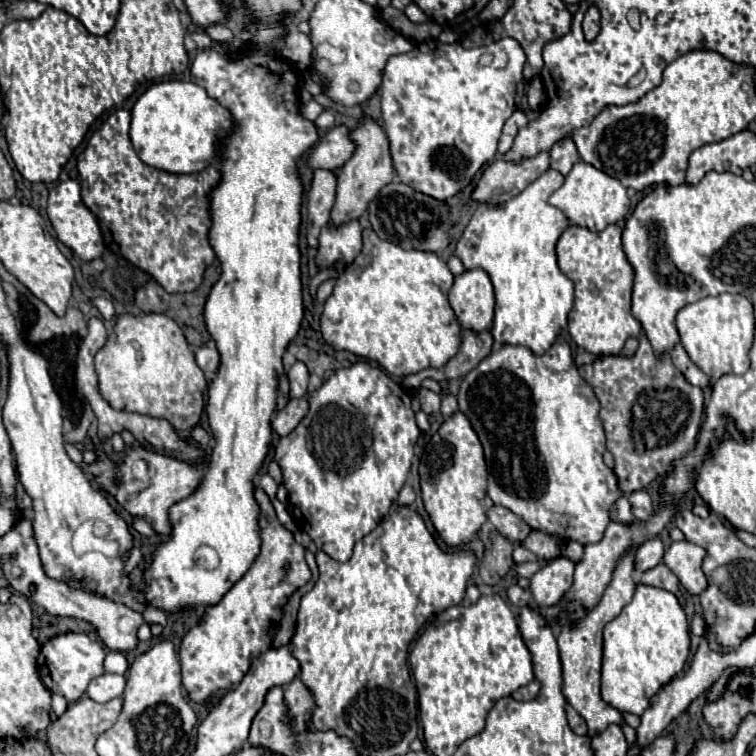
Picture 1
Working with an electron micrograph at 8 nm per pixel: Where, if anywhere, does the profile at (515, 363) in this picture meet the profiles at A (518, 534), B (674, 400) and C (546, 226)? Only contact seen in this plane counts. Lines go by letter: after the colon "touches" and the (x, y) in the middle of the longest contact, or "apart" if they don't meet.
A: touches (514, 513)
B: touches (598, 404)
C: touches (526, 348)

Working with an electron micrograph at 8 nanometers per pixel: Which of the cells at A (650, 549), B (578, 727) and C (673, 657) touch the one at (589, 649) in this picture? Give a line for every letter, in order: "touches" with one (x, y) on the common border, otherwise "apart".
A: touches (633, 562)
B: touches (580, 716)
C: touches (602, 653)

